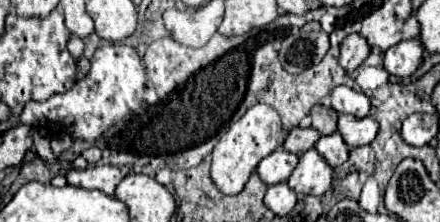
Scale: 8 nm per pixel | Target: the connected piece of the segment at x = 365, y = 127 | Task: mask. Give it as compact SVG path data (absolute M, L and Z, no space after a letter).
M339 114L337 130L349 146L357 148L357 146L371 144L375 140L375 136L379 132L379 124L371 116L355 118L351 114Z

